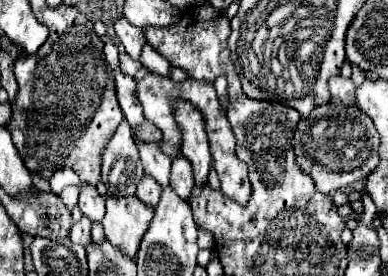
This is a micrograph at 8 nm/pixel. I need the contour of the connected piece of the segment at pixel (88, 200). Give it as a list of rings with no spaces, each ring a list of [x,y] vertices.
[[[79,184],[79,208],[91,220],[101,220],[105,214],[105,198],[97,192],[95,186]]]

